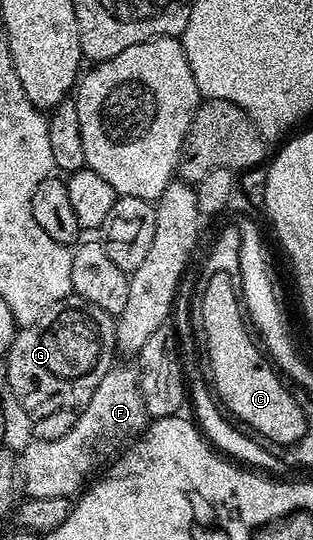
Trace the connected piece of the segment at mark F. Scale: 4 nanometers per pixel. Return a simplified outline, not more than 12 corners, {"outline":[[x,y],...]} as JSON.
{"outline":[[133,365],[111,366],[68,436],[17,455],[29,497],[73,499],[146,429]]}

